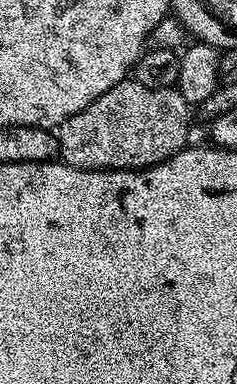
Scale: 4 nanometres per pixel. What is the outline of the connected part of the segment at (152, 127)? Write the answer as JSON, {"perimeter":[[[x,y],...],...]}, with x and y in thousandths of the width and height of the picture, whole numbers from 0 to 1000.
{"perimeter":[[[523,206],[460,227],[443,247],[376,268],[359,289],[325,289],[325,299],[274,310],[241,328],[249,409],[270,430],[329,440],[624,440],[633,430],[679,424],[793,385],[789,333],[806,315],[789,307],[789,292],[789,260],[751,232],[633,232],[595,227],[595,216],[561,206]]]}

